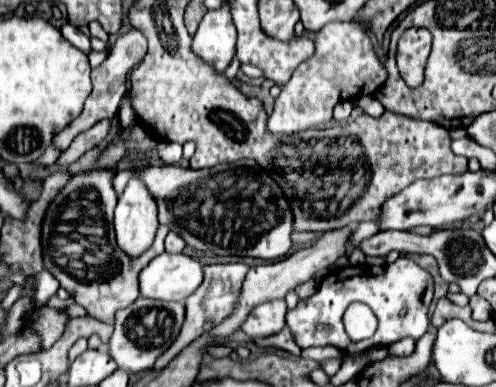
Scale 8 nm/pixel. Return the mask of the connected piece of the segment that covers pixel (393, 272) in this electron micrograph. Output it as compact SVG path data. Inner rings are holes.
M399 256L393 264L383 266L347 266L337 268L329 272L317 292L309 296L307 300L299 302L297 308L287 312L287 326L291 328L291 334L299 348L309 346L335 346L341 352L365 352L375 346L389 346L397 340L403 340L407 336L421 338L429 328L429 304L433 300L433 278L429 272L425 272L421 266L417 266L411 258ZM351 302L365 302L375 316L379 318L377 332L361 342L351 342L349 336L343 330L343 314ZM407 306L407 314L401 316L399 312ZM317 324L331 326L329 330L317 330Z

